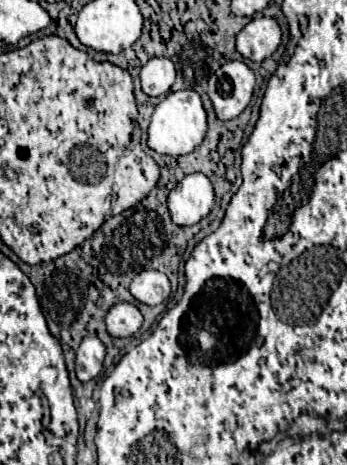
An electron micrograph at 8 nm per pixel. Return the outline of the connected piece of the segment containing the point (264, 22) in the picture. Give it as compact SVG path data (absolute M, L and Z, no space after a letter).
M258 17L236 35L236 51L250 61L262 63L278 49L280 39L282 31L278 23L270 17Z

